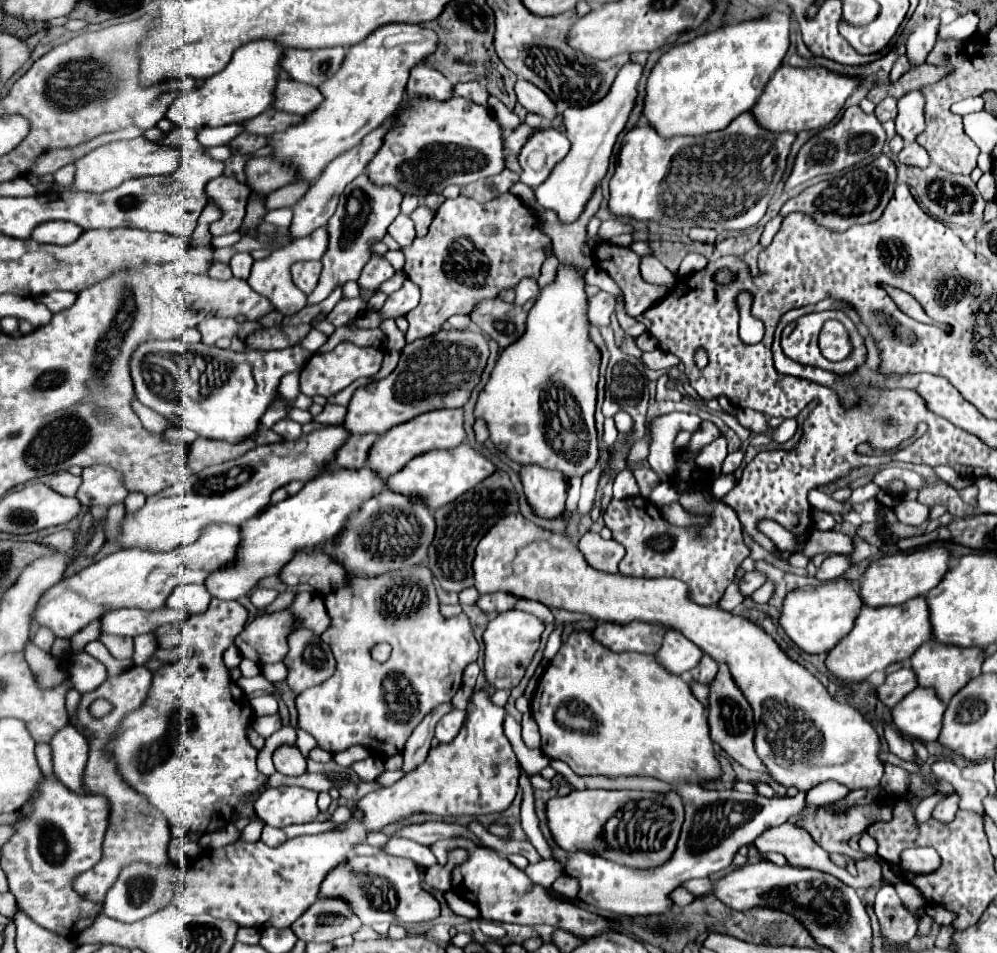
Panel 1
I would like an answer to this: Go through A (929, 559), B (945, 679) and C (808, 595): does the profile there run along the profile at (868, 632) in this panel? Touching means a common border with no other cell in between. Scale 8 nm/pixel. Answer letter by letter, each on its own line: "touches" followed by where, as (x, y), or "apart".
A: touches (895, 604)
B: touches (919, 648)
C: touches (848, 633)

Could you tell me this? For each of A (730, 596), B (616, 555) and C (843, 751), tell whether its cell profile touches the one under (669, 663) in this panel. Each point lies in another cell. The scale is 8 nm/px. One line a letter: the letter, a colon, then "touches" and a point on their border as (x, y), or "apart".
A: apart
B: apart
C: touches (687, 638)

